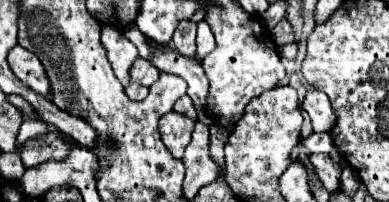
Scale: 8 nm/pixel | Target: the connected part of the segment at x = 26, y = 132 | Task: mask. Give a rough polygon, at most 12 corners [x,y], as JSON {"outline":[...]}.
{"outline":[[26,121],[20,127],[18,139],[28,141],[46,133],[42,123]]}

